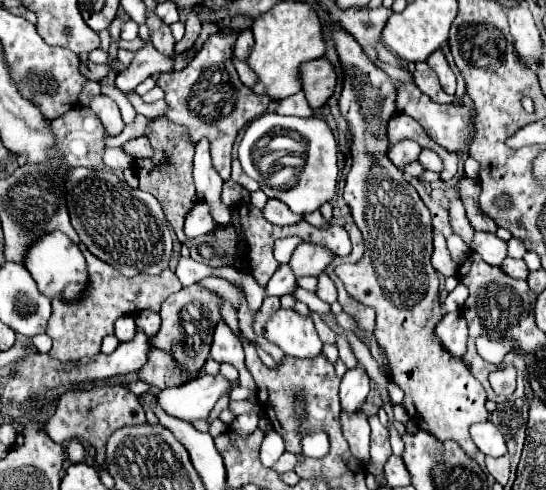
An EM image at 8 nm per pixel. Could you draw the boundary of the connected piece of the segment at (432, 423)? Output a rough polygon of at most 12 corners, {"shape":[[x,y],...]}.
{"shape":[[343,27],[345,201],[365,253],[339,265],[377,313],[419,429],[475,455],[485,389],[435,335],[433,223],[387,157],[391,79]]}

